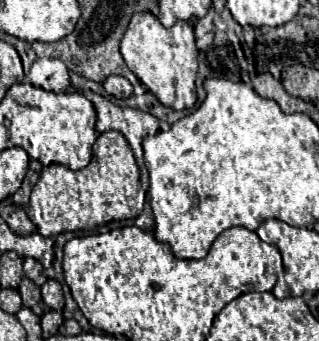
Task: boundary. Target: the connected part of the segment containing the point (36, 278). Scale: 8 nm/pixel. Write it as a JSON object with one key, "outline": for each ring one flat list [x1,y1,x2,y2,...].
{"outline":[[24,258,24,274,26,274,36,286,42,286,42,284,48,280,46,274,44,274,42,264,40,264,38,260,34,260,34,258]]}

